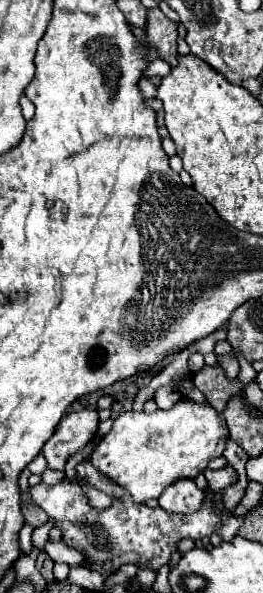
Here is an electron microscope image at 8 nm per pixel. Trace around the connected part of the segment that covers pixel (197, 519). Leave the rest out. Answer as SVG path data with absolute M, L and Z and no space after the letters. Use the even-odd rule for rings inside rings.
M89 459L81 461L75 467L75 479L61 479L55 485L45 485L39 483L31 487L31 501L41 507L49 519L55 521L55 527L61 529L63 533L63 543L67 547L73 547L87 555L87 567L91 571L97 571L101 575L111 575L119 567L133 563L139 569L153 569L159 571L163 565L169 563L171 555L177 551L177 543L181 539L205 539L217 533L225 543L231 543L239 531L239 527L245 523L245 515L235 515L235 509L229 509L229 517L223 519L225 513L225 503L223 503L223 489L213 491L211 487L205 487L205 499L201 507L193 513L167 513L161 507L147 507L143 503L133 503L131 495L117 483L113 483L107 475L99 473ZM83 481L89 487L95 487L109 497L113 497L113 503L105 509L95 509L89 505L87 495L83 491Z

